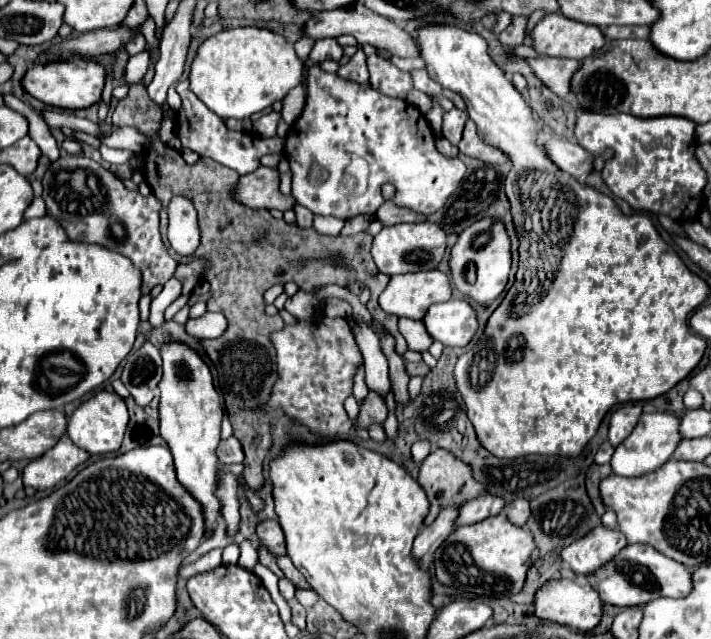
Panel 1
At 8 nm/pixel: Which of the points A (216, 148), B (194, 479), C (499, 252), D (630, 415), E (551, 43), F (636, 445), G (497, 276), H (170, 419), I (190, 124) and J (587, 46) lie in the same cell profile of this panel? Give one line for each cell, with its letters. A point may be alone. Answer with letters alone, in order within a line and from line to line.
A I
B H
C G
D
E J
F

